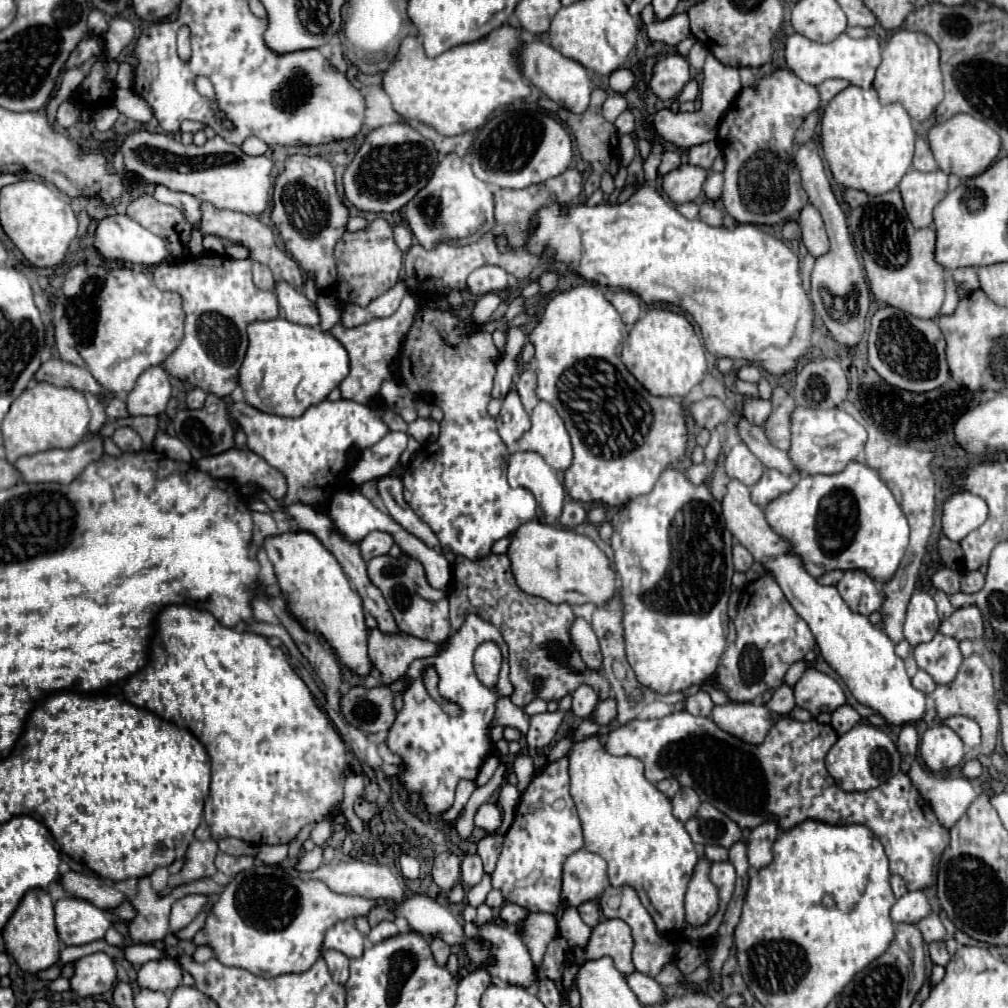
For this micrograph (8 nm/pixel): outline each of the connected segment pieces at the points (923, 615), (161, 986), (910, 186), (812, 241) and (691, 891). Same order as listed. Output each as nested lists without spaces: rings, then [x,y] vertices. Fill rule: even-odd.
[[[917,581],[909,607],[907,607],[905,639],[913,647],[923,641],[931,641],[935,637],[935,633],[939,631],[939,625],[941,625],[941,621],[937,617],[933,597],[927,591],[923,591],[923,583]]]
[[[157,959],[141,965],[137,973],[137,985],[143,989],[169,993],[181,983],[181,969],[173,959]]]
[[[911,169],[899,183],[907,217],[915,227],[933,223],[935,205],[947,195],[947,175],[943,171],[921,173]]]
[[[807,203],[801,213],[799,213],[799,225],[803,221],[803,245],[807,247],[807,251],[813,255],[813,257],[819,257],[823,253],[829,251],[829,239],[827,239],[827,233],[825,233],[825,223],[821,219],[821,213],[811,205]]]
[[[701,857],[685,893],[685,919],[691,925],[705,925],[719,909],[719,895],[709,879],[709,869],[711,863]]]

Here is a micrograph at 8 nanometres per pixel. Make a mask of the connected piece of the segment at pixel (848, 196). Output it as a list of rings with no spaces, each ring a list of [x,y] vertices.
[[[847,189],[845,191],[845,201],[855,209],[859,205],[865,205],[865,201],[869,199],[869,195],[865,191],[857,191],[857,189]]]

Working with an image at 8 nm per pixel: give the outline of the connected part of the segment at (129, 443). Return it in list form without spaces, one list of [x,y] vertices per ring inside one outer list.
[[[119,427],[113,433],[113,441],[121,451],[141,451],[143,449],[141,437],[131,427]]]

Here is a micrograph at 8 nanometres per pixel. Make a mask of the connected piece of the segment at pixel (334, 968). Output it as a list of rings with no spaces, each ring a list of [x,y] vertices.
[[[325,951],[323,959],[329,967],[329,973],[331,973],[333,981],[343,985],[349,979],[349,959],[339,951]]]

